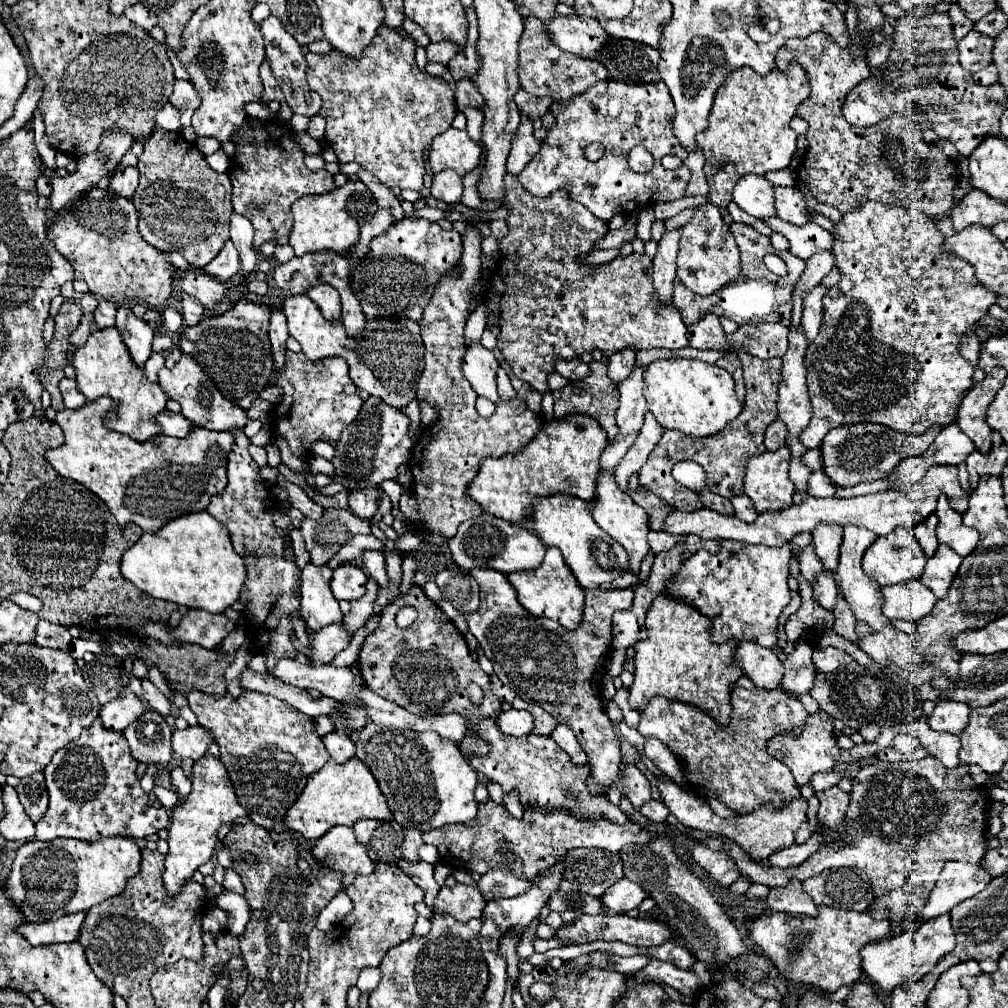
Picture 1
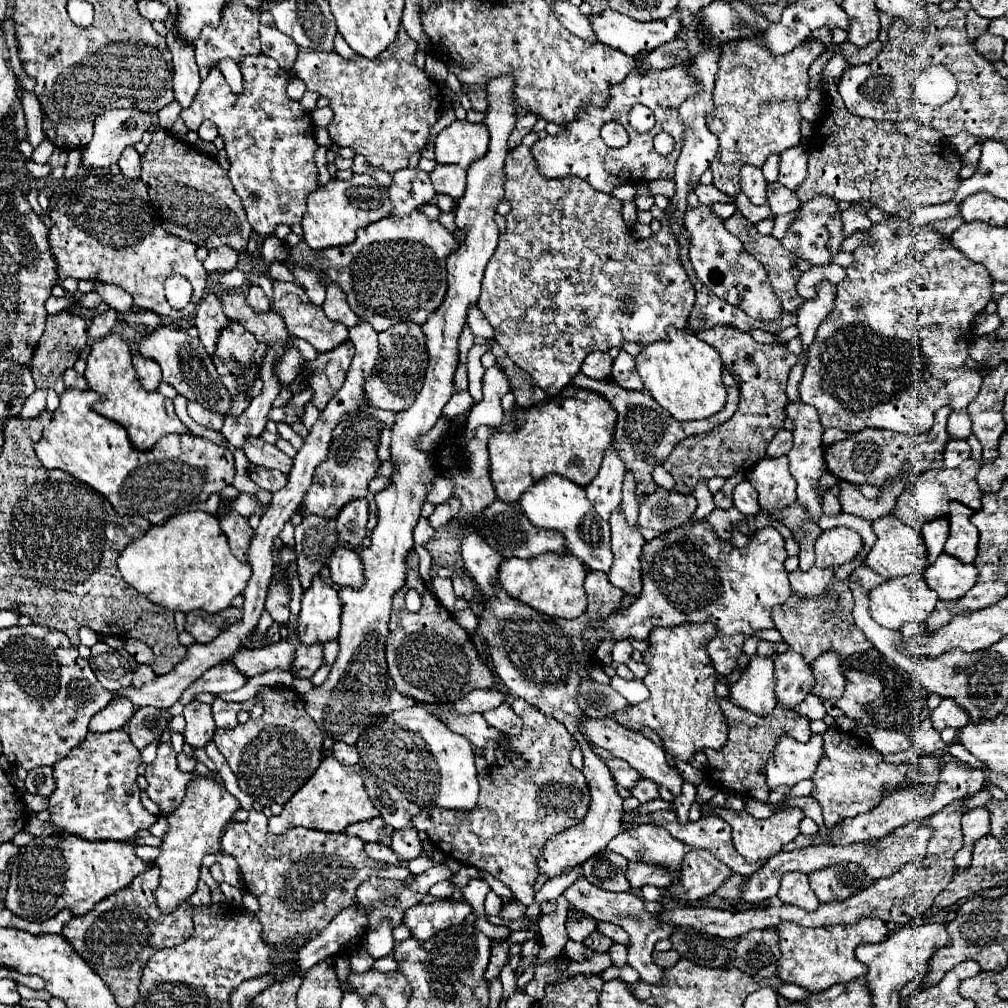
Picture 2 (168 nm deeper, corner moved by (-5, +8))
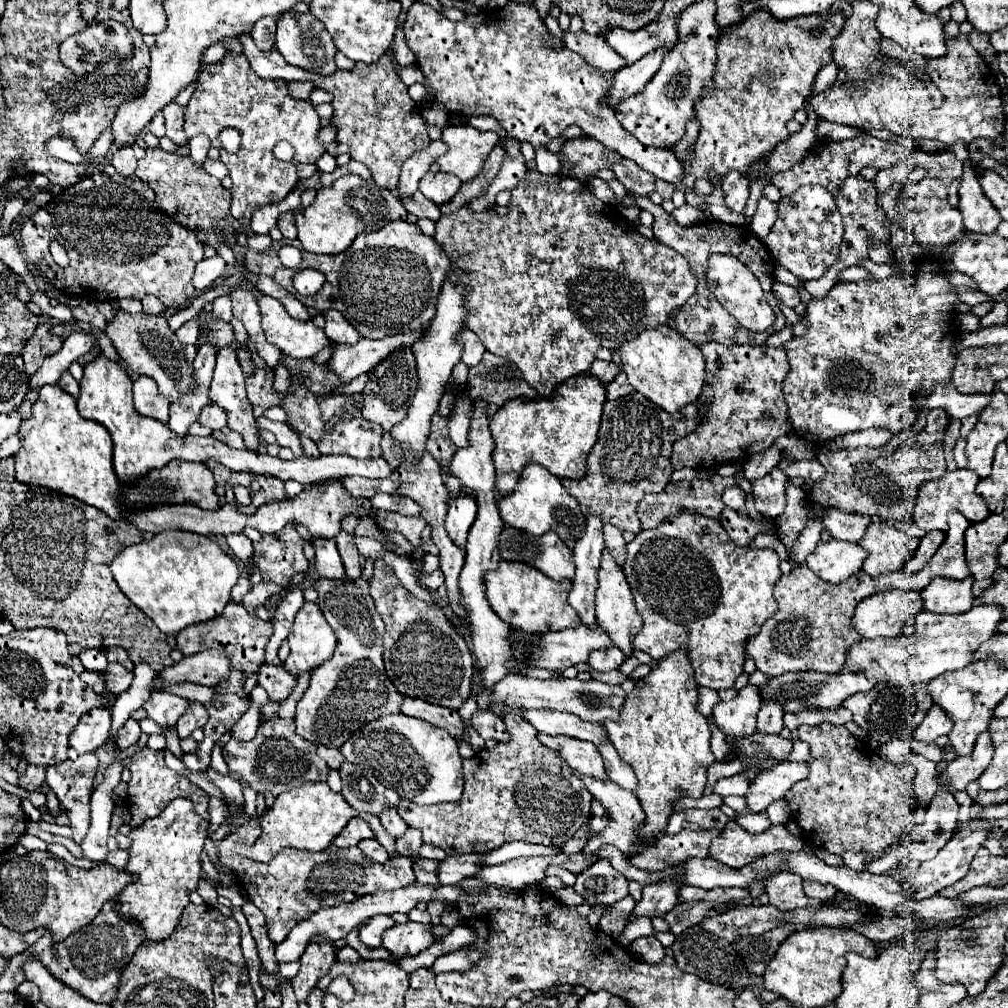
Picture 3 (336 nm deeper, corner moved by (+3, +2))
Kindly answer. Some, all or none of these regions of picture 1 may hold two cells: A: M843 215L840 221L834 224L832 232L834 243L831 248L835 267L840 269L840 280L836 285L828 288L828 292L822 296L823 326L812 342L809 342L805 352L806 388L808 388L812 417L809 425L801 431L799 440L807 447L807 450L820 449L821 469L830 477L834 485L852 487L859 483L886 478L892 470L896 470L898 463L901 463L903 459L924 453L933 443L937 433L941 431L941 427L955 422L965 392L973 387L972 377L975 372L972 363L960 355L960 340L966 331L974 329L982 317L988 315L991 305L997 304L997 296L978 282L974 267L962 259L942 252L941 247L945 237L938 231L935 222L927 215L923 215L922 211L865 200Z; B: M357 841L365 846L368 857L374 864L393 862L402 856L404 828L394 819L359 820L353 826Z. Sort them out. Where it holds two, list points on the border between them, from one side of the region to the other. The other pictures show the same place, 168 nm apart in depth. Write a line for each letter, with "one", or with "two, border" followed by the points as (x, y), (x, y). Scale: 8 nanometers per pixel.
A: two, border (941, 426), (909, 434), (875, 422), (854, 422), (834, 426), (819, 447)
B: one

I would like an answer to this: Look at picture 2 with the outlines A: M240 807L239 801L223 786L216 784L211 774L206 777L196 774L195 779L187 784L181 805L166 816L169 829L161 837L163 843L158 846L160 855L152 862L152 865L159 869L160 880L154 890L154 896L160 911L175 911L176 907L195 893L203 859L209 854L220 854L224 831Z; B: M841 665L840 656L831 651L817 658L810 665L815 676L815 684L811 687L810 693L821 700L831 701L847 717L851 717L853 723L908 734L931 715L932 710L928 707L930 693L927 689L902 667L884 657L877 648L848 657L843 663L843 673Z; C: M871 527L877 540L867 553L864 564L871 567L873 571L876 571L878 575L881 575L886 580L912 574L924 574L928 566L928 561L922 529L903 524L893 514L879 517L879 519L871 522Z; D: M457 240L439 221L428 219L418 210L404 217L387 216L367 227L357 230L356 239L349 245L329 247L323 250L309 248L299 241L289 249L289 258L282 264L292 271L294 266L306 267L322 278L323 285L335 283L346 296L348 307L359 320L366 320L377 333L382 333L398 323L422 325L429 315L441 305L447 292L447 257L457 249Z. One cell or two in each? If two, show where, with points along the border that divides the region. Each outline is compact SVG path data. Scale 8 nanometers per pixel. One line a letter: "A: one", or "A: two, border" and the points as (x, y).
A: one
B: two, border (843, 673), (844, 688), (842, 695), (832, 702)
C: one
D: one

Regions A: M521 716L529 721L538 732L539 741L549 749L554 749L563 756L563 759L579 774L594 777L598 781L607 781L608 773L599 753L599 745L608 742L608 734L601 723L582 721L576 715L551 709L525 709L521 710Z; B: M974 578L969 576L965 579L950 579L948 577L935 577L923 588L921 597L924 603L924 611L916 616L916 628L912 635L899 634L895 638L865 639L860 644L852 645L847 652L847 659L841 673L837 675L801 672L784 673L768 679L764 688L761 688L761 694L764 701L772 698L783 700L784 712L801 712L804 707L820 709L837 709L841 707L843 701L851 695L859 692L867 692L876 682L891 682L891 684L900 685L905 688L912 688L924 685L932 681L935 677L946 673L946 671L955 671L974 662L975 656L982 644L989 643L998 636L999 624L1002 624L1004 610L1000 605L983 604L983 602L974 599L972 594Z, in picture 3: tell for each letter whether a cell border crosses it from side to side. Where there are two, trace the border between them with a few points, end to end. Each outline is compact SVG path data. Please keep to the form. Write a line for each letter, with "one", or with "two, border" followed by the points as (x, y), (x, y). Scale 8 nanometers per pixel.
A: two, border (538, 732), (579, 738), (589, 741), (597, 748)
B: two, border (976, 600), (964, 612), (954, 614), (924, 610)

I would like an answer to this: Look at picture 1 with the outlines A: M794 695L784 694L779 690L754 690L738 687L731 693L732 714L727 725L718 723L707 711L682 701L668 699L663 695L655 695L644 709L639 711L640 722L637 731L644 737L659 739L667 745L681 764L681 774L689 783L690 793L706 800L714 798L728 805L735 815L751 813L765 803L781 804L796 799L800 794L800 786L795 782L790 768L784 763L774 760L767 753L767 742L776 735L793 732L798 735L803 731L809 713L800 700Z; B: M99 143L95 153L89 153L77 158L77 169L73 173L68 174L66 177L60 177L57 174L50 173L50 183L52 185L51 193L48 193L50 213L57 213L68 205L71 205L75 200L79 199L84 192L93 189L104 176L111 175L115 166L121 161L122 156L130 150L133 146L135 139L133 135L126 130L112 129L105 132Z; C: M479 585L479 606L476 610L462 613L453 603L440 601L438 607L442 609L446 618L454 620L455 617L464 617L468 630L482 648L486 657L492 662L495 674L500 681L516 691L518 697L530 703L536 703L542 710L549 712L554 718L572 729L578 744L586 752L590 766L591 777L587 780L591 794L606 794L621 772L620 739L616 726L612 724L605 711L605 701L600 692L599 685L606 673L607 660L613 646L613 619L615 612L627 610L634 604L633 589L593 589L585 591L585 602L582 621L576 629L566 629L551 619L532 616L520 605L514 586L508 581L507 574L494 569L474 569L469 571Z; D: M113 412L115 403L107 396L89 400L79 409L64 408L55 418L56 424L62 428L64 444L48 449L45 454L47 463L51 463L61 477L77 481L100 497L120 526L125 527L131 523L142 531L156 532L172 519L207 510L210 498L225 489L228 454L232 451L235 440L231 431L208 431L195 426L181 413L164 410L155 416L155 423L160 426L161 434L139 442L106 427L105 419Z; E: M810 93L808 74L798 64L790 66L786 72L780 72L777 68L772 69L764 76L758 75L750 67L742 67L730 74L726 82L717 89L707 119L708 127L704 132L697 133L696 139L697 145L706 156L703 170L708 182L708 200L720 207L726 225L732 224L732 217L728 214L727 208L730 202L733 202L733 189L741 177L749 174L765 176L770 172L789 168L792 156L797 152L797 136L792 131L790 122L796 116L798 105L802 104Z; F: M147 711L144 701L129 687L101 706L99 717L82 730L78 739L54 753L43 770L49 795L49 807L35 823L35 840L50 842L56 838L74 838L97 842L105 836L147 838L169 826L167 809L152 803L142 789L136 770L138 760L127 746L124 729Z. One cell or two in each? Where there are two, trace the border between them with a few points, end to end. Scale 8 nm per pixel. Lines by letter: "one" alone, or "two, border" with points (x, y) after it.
A: one
B: one
C: one
D: two, border (194, 425), (188, 434), (182, 437), (168, 438), (161, 434)
E: one
F: two, border (99, 717), (98, 719), (105, 728), (122, 732)

